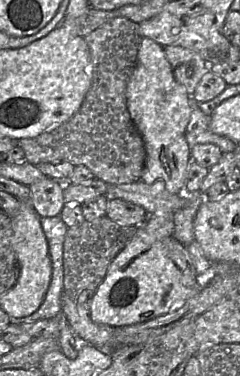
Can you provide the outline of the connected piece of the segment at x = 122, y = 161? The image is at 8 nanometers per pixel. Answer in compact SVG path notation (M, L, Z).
M115 17L107 21L106 23L104 23L102 26L95 29L91 33L89 33L87 36L84 37L84 39L89 48L92 60L92 84L80 109L69 120L62 123L58 127L45 131L34 138L23 138L19 141L19 145L24 151L27 163L31 163L32 165L38 165L42 161L53 161L57 159L62 159L72 163L74 166L77 165L86 166L93 172L95 178L100 179L106 182L107 184L126 184L139 181L141 179L145 167L146 151L143 139L139 134L139 132L137 131L127 108L126 87L128 80L136 66L140 43L141 40L143 39L143 36L140 33L140 24L133 22L125 17Z

